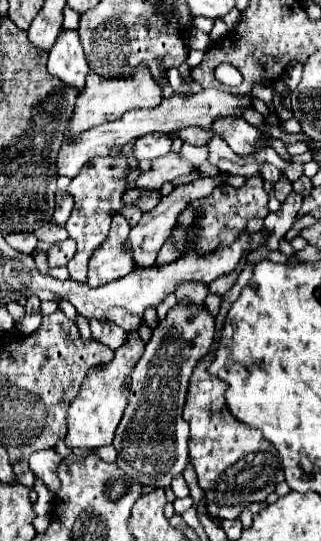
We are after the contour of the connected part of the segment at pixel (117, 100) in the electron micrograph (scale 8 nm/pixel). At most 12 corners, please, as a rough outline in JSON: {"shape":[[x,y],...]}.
{"shape":[[144,65],[128,79],[90,73],[68,137],[152,109],[162,89]]}

